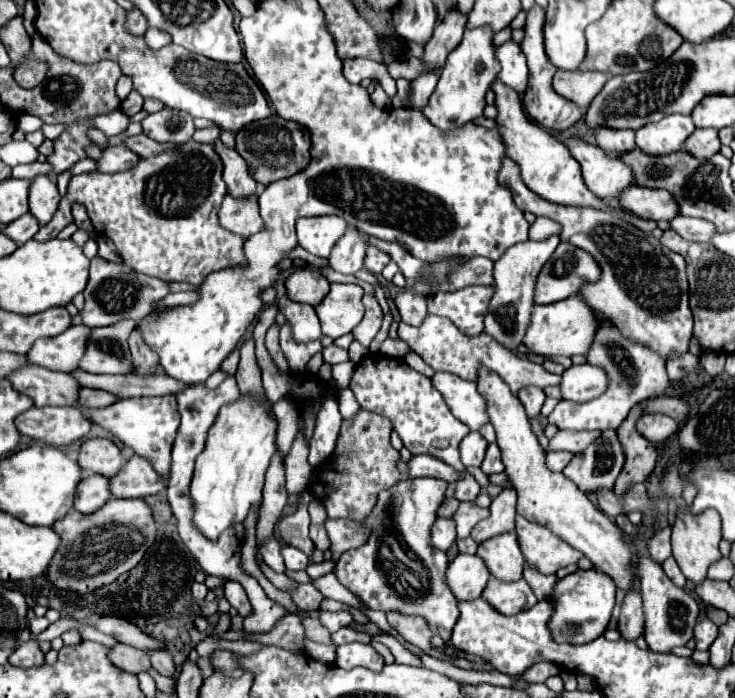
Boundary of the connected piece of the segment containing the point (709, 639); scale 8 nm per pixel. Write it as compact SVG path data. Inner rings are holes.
M709 618L697 622L695 628L693 628L693 638L695 638L697 650L709 650L709 646L713 644L717 634L719 634L719 630L717 630L717 626Z

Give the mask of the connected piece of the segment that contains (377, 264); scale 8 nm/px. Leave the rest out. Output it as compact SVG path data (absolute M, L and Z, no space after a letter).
M367 248L367 256L365 256L365 268L369 270L369 272L373 272L373 274L381 274L381 270L387 266L391 262L391 258L385 254L385 252L381 252L381 250L377 250L377 248Z

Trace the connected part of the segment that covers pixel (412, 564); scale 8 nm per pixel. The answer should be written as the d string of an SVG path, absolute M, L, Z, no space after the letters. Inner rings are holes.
M413 478L399 480L395 486L379 492L373 512L361 522L369 532L367 542L347 550L333 572L369 610L423 616L431 628L445 628L451 632L459 620L459 608L445 578L449 558L445 552L433 548L429 540L429 530L437 518L445 488L445 480Z

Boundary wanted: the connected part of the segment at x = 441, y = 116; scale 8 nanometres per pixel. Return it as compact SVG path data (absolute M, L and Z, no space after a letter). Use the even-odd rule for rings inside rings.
M489 28L465 30L463 42L449 54L447 64L441 70L441 78L435 92L431 94L427 106L421 108L423 116L435 128L441 128L441 132L449 132L473 122L475 118L483 116L485 94L497 74L499 74L499 62L495 60L493 32Z

